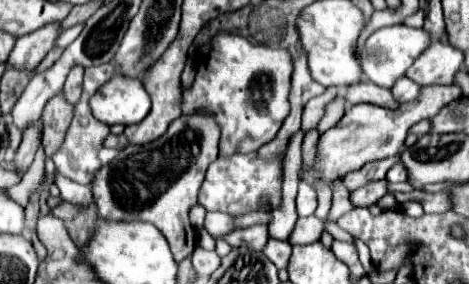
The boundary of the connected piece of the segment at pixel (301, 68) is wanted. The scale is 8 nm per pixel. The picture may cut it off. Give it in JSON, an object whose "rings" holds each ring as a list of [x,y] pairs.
{"rings":[[[298,44],[296,54],[292,56],[294,60],[294,72],[292,72],[292,88],[290,88],[290,114],[284,120],[278,138],[274,138],[272,142],[268,142],[266,146],[260,148],[260,154],[264,154],[264,158],[268,158],[268,154],[272,154],[272,150],[276,150],[276,146],[286,146],[288,144],[288,134],[292,134],[292,130],[300,128],[300,116],[302,116],[302,108],[304,104],[326,92],[326,88],[322,84],[318,84],[312,76],[310,76],[310,68],[308,68],[308,54],[304,52],[302,44]]]}

